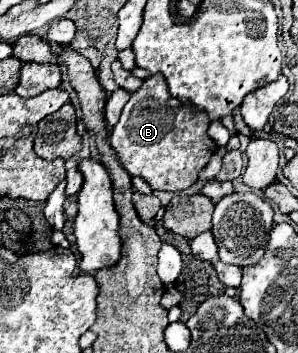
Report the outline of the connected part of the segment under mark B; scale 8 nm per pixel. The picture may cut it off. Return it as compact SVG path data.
M152 74L126 102L120 122L112 128L110 144L116 150L122 166L144 178L152 190L184 190L198 180L198 172L210 162L216 144L206 134L208 114L194 110L190 104L174 98L168 92L166 78Z

